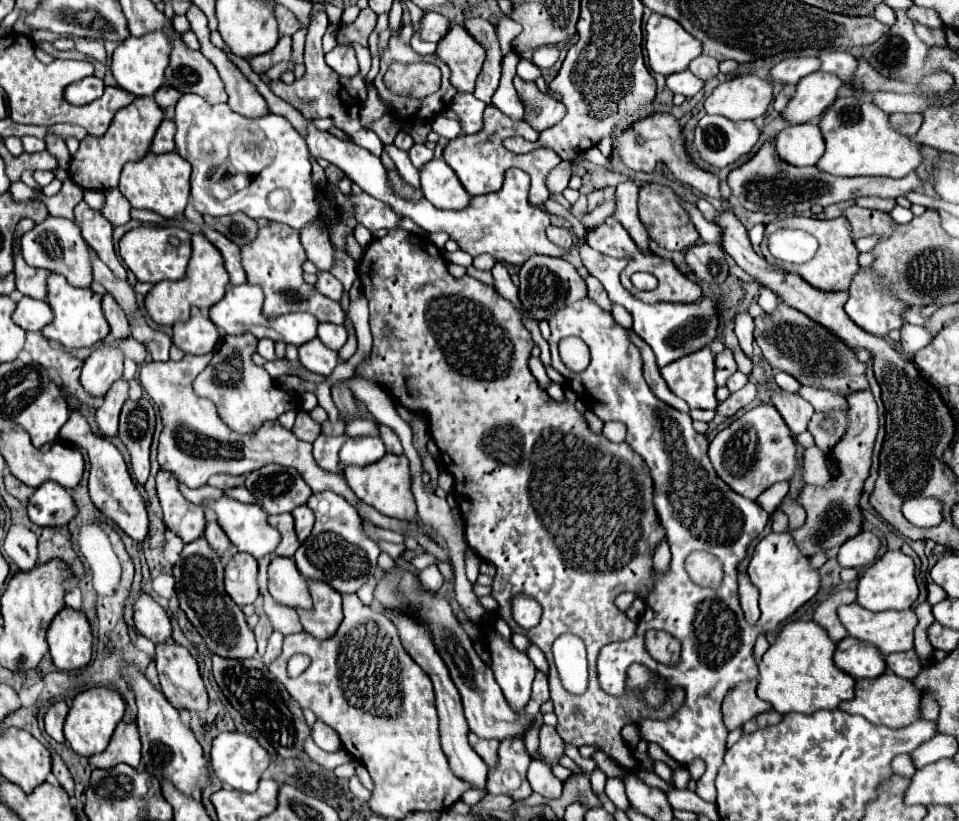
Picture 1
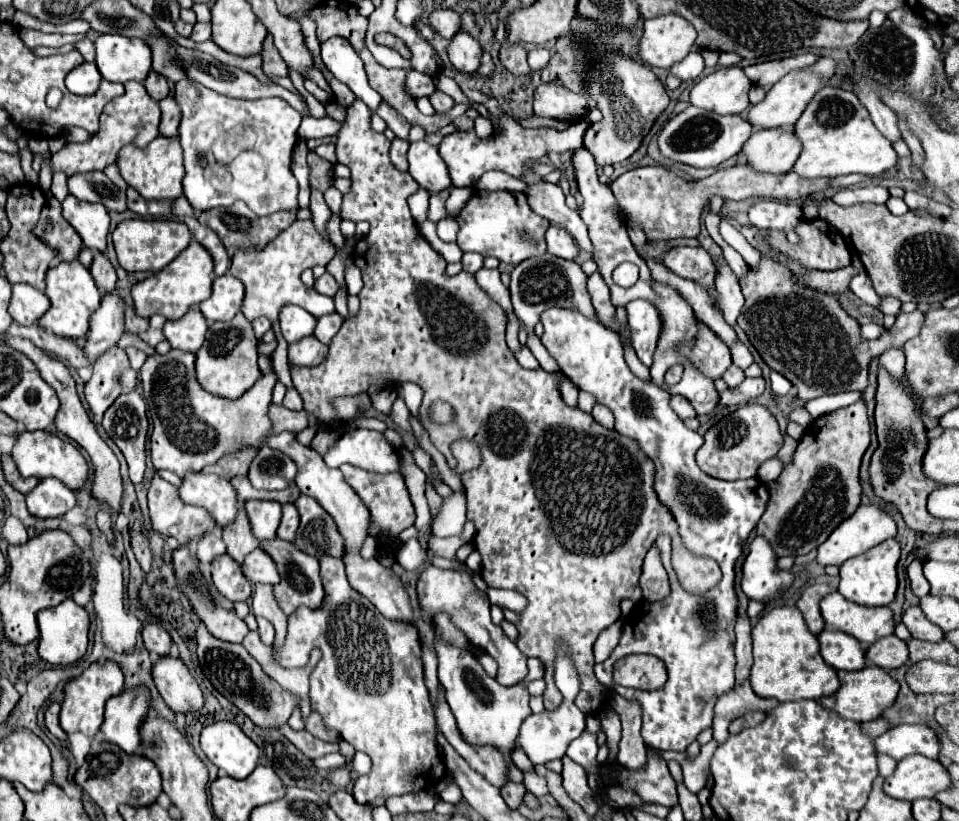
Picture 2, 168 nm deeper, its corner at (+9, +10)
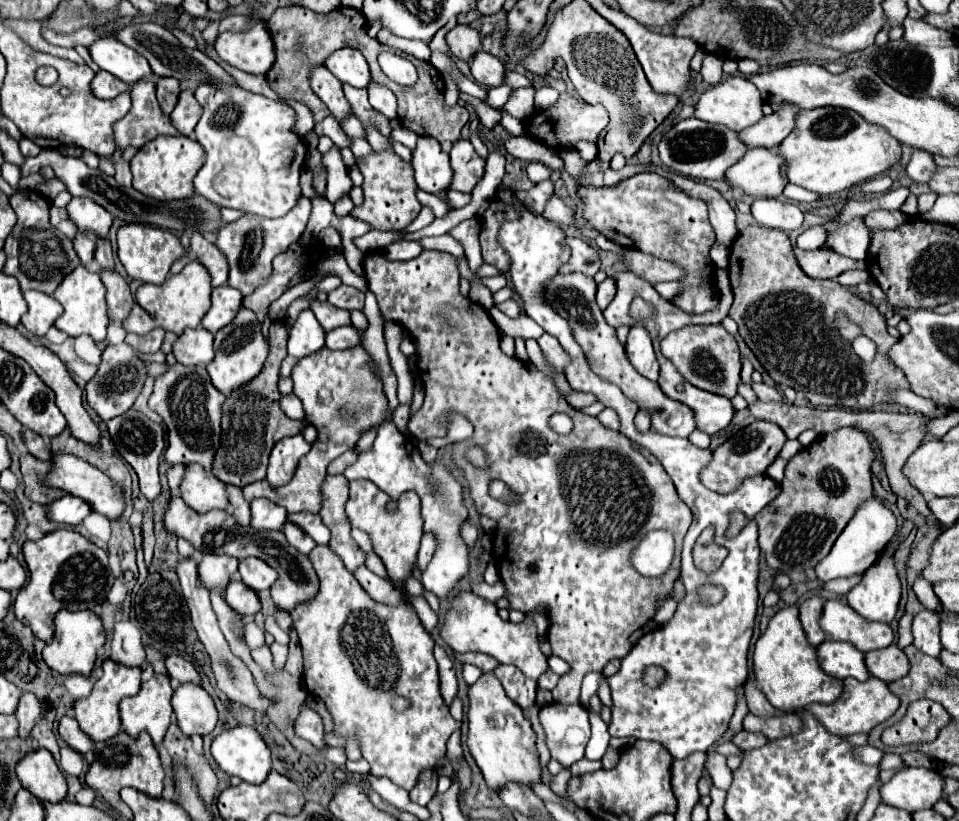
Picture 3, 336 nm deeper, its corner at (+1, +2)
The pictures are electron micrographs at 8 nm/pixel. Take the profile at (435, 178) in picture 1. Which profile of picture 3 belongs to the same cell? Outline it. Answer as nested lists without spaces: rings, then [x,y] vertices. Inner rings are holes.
[[[421,136],[417,148],[413,150],[411,166],[415,170],[415,182],[421,190],[439,194],[451,186],[453,170],[449,166],[449,156],[441,150],[437,140]]]

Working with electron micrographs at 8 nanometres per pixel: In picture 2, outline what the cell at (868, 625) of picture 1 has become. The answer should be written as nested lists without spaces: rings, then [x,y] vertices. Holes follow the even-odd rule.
[[[831,592],[821,600],[821,616],[827,628],[855,636],[863,646],[893,634],[893,612],[887,606],[857,606],[845,600],[839,592]]]

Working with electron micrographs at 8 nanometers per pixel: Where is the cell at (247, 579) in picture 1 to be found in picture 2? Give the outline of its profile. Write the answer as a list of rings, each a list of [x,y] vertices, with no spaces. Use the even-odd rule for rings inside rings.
[[[217,556],[211,564],[213,584],[219,590],[221,596],[225,596],[231,602],[245,602],[251,596],[251,582],[243,576],[241,566],[229,556]]]

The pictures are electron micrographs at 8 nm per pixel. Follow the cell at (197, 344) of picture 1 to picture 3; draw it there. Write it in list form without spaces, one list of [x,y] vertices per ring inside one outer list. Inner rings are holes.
[[[187,328],[173,344],[177,362],[185,366],[205,366],[213,360],[213,334],[205,328]]]

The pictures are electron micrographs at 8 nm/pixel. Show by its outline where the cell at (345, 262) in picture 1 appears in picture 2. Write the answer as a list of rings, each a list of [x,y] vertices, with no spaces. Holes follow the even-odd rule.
[[[311,188],[311,204],[309,204],[309,208],[311,208],[311,212],[313,212],[313,222],[315,222],[317,230],[327,236],[325,224],[327,224],[331,212],[329,212],[329,206],[325,204],[325,200],[323,200],[323,192]]]

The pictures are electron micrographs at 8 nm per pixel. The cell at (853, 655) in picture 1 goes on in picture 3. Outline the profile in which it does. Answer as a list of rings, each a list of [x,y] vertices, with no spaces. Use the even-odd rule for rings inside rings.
[[[825,640],[817,648],[819,654],[819,664],[821,668],[833,676],[833,678],[857,678],[857,680],[867,680],[869,672],[863,662],[863,652],[859,652],[853,644],[849,642],[835,642],[835,640]]]

